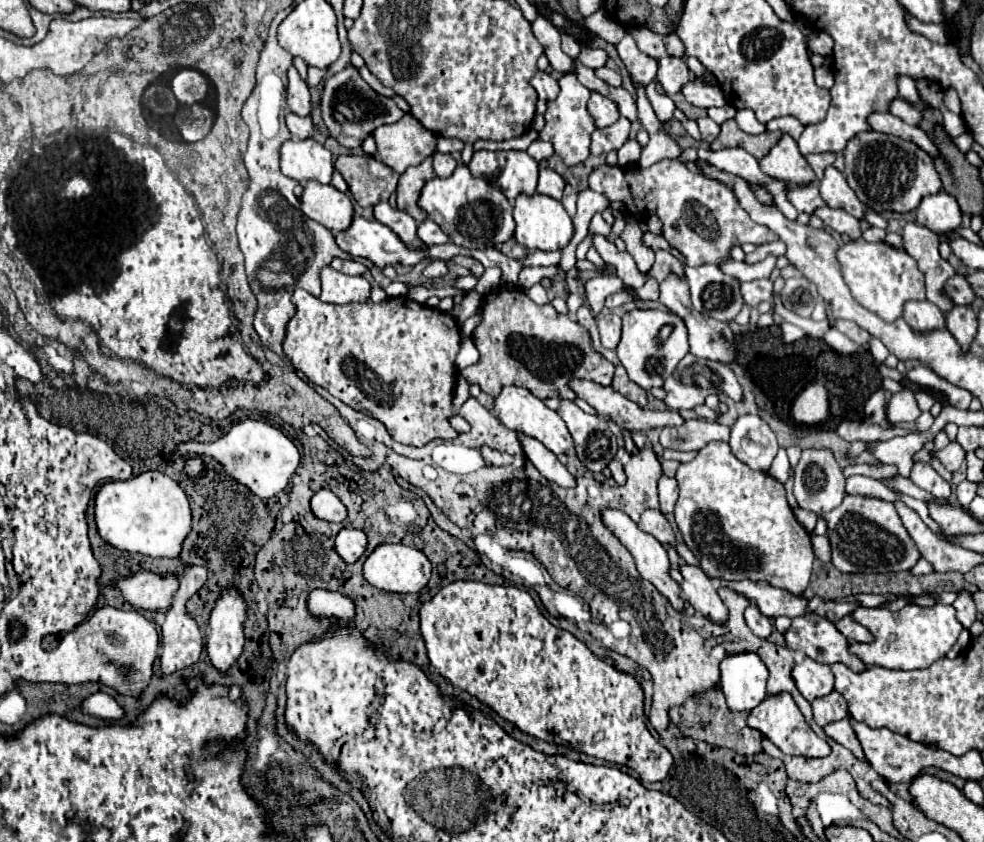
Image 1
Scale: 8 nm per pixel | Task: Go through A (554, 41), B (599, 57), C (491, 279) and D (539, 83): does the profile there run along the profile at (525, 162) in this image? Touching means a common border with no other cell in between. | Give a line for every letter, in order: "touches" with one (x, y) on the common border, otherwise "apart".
A: apart
B: apart
C: apart
D: apart

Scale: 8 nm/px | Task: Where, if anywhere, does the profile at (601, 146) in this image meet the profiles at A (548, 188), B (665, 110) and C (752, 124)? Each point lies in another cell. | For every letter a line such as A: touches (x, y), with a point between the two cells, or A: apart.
A: apart
B: apart
C: apart

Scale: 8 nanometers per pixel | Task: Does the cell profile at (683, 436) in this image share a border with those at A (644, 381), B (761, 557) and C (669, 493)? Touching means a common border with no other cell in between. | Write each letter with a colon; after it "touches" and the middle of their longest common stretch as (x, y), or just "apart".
A: apart
B: touches (713, 440)
C: apart

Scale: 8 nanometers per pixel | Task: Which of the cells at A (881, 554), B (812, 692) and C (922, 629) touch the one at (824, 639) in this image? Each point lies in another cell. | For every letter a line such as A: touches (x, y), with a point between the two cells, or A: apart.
A: apart
B: touches (816, 660)
C: touches (855, 654)

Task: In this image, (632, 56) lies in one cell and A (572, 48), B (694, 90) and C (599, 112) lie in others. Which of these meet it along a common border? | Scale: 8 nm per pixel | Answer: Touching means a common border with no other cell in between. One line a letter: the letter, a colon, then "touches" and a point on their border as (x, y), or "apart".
A: apart
B: apart
C: apart

